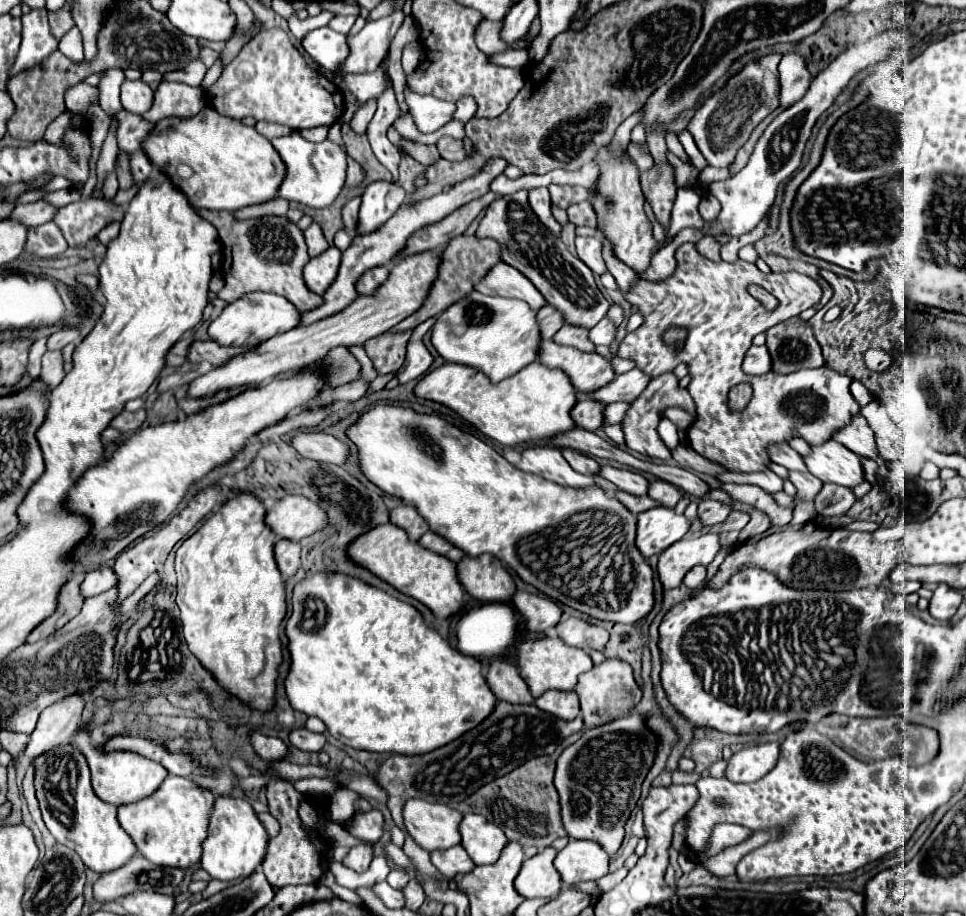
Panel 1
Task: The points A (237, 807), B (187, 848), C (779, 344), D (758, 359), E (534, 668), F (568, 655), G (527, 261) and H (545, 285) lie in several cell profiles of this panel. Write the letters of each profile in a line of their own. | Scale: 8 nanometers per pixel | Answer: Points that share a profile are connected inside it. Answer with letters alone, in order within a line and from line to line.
A
B
C
D
E F
G H

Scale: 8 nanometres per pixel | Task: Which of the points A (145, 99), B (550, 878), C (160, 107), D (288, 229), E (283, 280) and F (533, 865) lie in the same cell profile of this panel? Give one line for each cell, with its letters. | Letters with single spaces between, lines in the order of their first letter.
A
B F
C
D E

